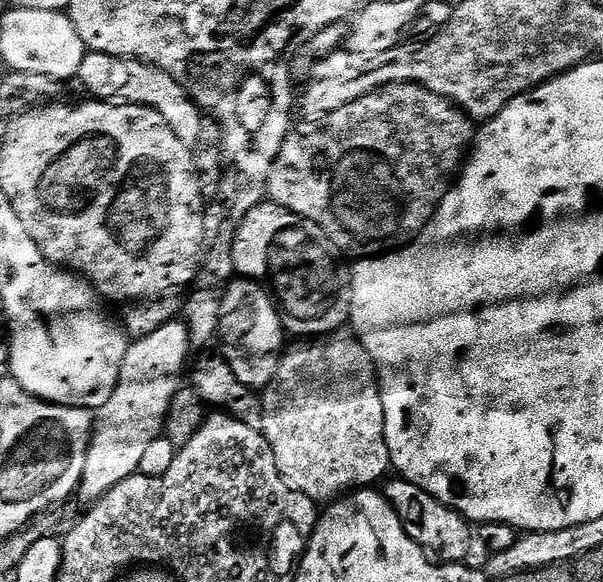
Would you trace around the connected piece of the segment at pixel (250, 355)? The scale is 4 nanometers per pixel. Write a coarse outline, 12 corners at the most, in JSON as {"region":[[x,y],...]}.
{"region":[[254,280],[223,291],[218,337],[236,376],[263,388],[285,339]]}

